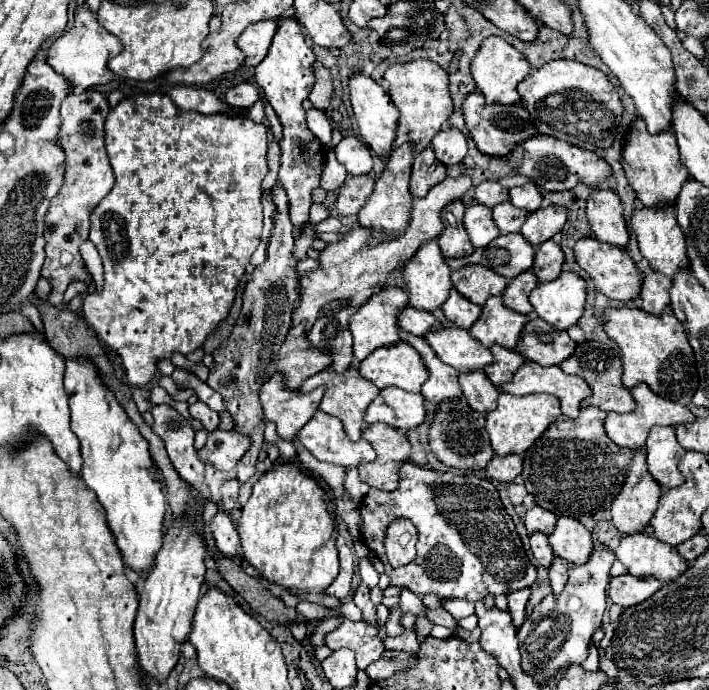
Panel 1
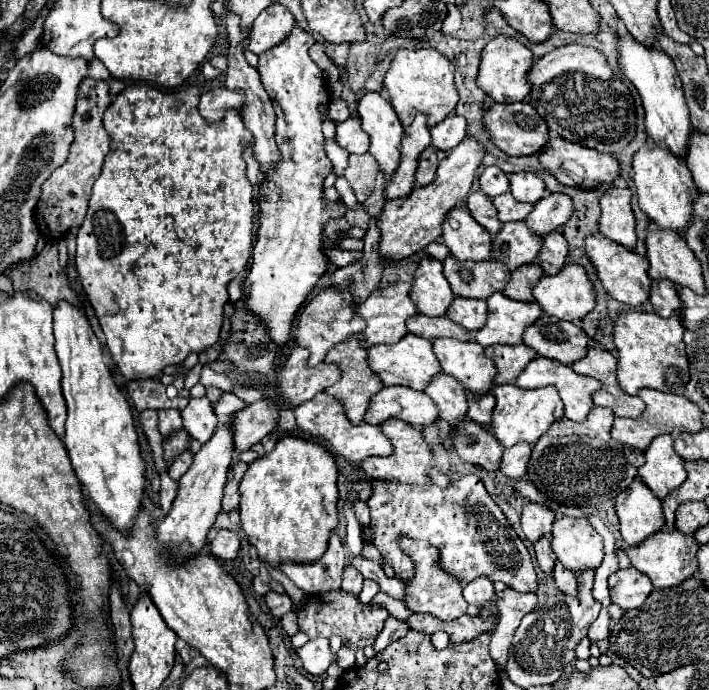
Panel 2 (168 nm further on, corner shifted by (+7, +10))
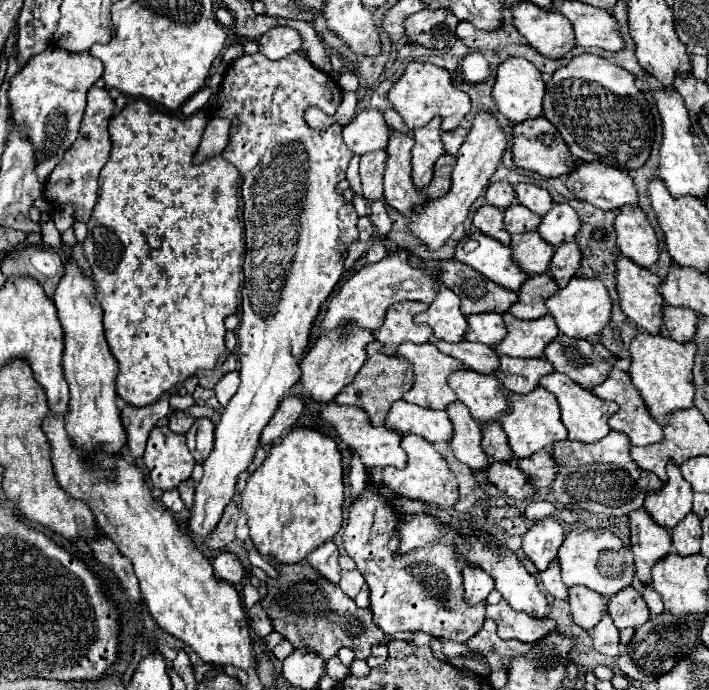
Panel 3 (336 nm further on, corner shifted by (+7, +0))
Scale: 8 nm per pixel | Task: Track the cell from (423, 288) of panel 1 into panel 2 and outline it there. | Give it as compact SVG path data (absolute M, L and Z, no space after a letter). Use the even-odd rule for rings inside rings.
M423 258L417 266L413 288L409 292L413 304L425 316L445 316L455 294L443 276L443 264L433 258Z

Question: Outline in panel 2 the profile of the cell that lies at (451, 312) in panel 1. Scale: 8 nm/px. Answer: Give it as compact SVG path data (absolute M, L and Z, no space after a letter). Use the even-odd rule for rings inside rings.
M457 296L447 310L447 316L467 330L479 330L487 320L487 302Z

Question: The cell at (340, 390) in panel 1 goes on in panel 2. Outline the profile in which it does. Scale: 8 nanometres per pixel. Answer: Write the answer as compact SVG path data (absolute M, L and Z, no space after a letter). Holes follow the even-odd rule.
M351 334L349 338L345 338L343 342L339 342L337 346L333 346L325 358L325 362L333 362L341 368L343 372L343 378L333 384L331 388L327 388L325 392L335 396L337 400L341 400L341 404L345 406L345 412L347 412L347 418L353 422L353 424L361 424L363 422L363 416L369 408L369 400L371 396L375 396L381 388L383 388L383 382L379 376L375 376L375 372L369 368L367 364L367 348L359 346L359 342L363 340L363 334Z

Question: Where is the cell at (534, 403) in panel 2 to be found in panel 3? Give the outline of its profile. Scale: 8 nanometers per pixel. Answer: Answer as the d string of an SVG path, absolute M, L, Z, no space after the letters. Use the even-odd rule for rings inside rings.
M535 388L529 394L511 394L509 396L511 410L501 416L501 426L509 438L509 446L515 458L527 458L539 450L549 450L555 440L567 438L567 430L561 422L561 412L555 396L545 388Z

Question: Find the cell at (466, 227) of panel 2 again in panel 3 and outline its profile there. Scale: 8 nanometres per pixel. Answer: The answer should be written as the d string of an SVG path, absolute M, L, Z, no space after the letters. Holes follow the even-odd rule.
M473 232L471 238L479 242L477 248L473 252L465 252L462 239L455 248L453 258L475 268L495 284L503 284L505 288L519 290L519 284L523 284L527 276L523 276L523 272L519 272L519 268L511 264L511 248L499 244L497 240L491 240L489 236L483 236L481 232Z

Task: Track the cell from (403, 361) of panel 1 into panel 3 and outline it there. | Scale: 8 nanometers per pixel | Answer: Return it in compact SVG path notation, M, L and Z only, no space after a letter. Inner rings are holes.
M405 342L397 348L397 354L399 358L405 358L409 364L411 364L411 370L413 370L413 386L409 392L403 394L403 400L407 402L413 402L417 406L425 406L427 408L437 408L437 410L443 410L449 402L457 400L455 392L447 386L447 376L453 372L453 370L459 370L463 368L463 364L459 364L459 360L451 358L451 356L445 356L443 352L439 352L431 342L427 344L411 344L411 342Z

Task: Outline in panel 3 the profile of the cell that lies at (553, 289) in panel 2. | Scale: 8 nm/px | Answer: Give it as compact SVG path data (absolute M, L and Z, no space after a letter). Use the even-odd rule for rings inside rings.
M573 276L565 288L557 290L551 298L545 300L545 306L555 318L559 332L573 338L595 338L611 318L611 300L607 288L599 284L599 280L591 280L585 276Z

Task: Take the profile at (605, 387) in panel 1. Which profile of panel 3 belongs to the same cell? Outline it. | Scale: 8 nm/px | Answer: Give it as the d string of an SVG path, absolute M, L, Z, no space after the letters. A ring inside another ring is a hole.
M611 368L605 382L591 388L591 392L603 400L617 402L619 410L609 418L609 426L617 432L625 432L633 446L649 446L661 440L663 428L647 416L639 392L631 384L627 372Z

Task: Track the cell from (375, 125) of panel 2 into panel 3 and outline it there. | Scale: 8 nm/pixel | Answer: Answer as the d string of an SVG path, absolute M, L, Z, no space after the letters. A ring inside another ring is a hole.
M391 132L387 152L387 168L385 168L385 202L399 210L405 216L411 216L413 208L423 204L423 192L413 188L411 184L411 148L413 138L403 132Z

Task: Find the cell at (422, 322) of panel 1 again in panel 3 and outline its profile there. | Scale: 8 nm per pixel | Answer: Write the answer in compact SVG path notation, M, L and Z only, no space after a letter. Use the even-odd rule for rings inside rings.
M437 340L437 342L433 342L433 346L439 348L443 354L457 358L467 368L473 368L473 370L483 372L483 374L491 374L499 362L499 356L493 352L493 348L479 344L479 342L467 342L467 340L443 342L443 340Z

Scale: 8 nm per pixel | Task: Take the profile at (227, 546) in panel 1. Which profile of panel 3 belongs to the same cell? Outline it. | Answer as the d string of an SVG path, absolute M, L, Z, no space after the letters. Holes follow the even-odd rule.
M219 552L219 556L213 560L213 568L215 568L215 574L221 576L221 580L227 580L229 584L241 582L241 578L245 574L243 564L231 552Z

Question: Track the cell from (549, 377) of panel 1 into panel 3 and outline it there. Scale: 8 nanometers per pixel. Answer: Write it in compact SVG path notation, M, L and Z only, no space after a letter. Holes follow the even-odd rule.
M553 372L549 376L543 376L539 380L539 386L553 392L561 410L563 410L563 422L565 428L569 430L569 440L581 440L581 442L595 442L601 440L603 436L607 436L607 432L611 430L607 420L613 412L617 412L617 404L615 402L607 402L597 398L593 392L581 388L579 384L575 384L569 376L563 376L559 372Z

